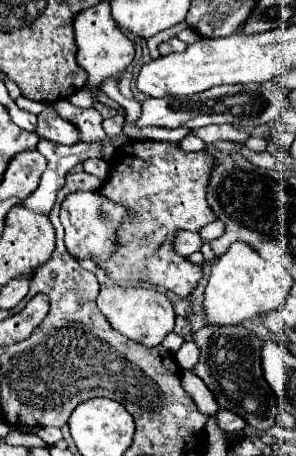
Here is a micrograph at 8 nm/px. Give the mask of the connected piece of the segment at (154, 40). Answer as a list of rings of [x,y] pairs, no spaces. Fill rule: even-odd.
[[[165,29],[165,31],[157,33],[157,35],[153,35],[153,37],[149,39],[149,51],[151,51],[151,57],[157,59],[157,57],[159,57],[159,51],[157,51],[159,43],[163,43],[163,41],[175,37],[175,35],[177,35],[177,29]]]

